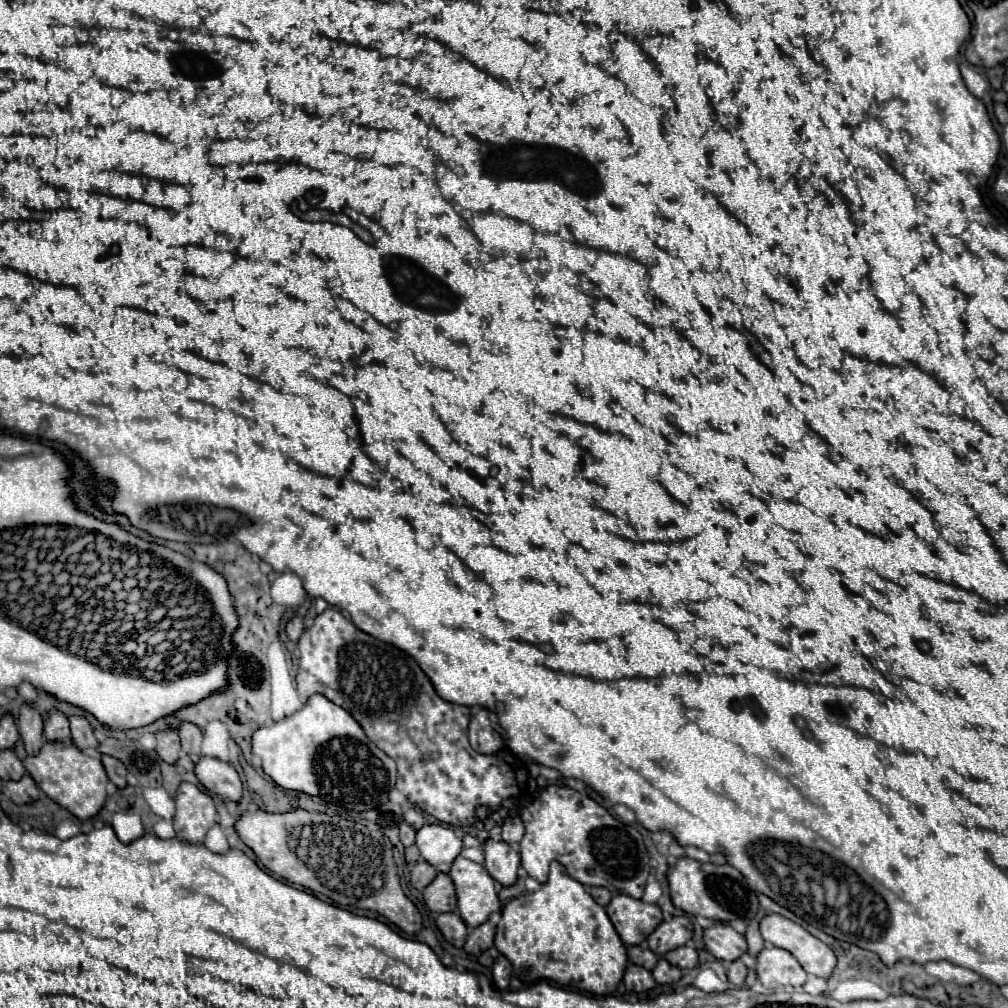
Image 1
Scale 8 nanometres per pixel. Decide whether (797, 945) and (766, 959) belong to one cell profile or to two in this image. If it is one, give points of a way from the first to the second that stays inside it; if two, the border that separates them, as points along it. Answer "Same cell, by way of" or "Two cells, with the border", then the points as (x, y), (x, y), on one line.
Two cells, with the border (767, 944), (788, 950), (797, 958), (799, 964), (803, 966), (803, 970), (809, 976)

